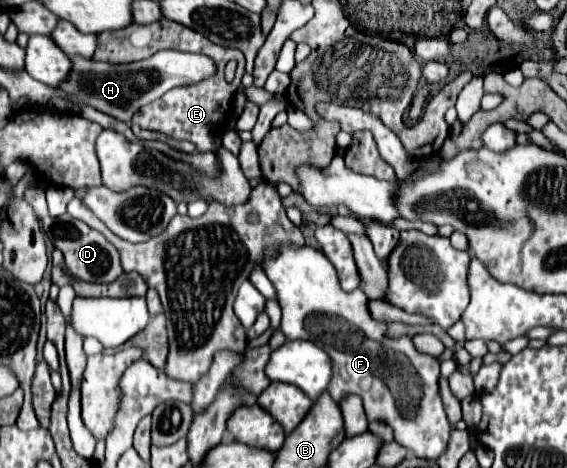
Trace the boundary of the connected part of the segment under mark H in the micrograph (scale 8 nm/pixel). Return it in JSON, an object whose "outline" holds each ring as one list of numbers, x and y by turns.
{"outline":[[173,49,157,51,149,59,127,63,127,65,111,65,85,57,71,57,71,61,73,61,73,69,69,73,69,79,61,85,61,89,75,95,81,103,87,103,125,123,131,123,131,117,139,107,159,99,169,89,201,83,217,71,213,59,209,59,207,55,181,53]]}

